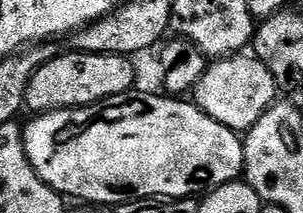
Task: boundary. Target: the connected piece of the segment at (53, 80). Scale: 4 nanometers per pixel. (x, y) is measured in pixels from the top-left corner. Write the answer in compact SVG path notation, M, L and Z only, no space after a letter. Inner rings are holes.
M82 52L60 53L58 58L49 60L37 73L29 80L27 89L28 111L46 112L49 110L80 110L82 106L96 106L98 102L105 101L118 94L128 93L135 82L135 66L130 57L125 54L85 54Z

